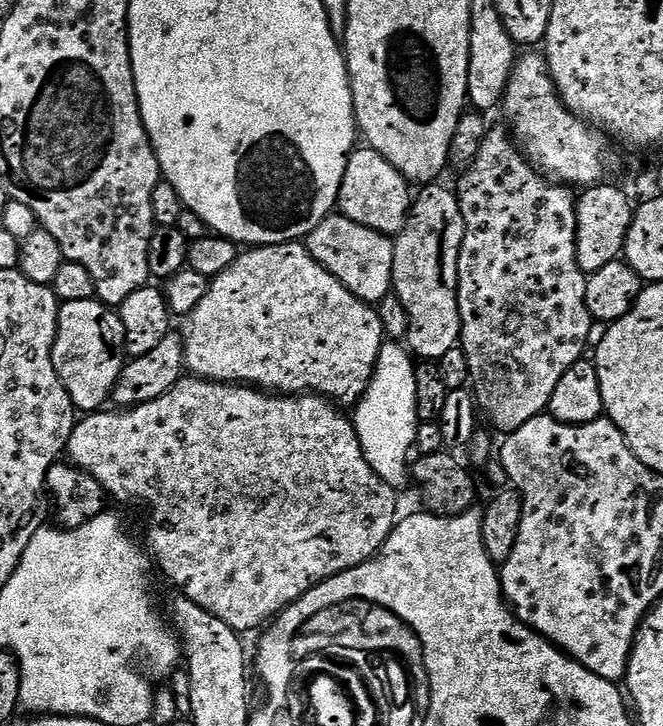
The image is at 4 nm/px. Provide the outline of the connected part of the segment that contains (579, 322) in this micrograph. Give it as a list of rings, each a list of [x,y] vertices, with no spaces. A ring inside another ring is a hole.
[[[489,127],[481,142],[478,154],[473,158],[472,163],[463,169],[464,177],[460,180],[460,185],[455,185],[454,191],[460,209],[462,210],[462,222],[464,223],[464,237],[460,247],[460,257],[458,258],[458,310],[460,311],[460,342],[459,347],[464,349],[466,362],[468,363],[468,375],[470,377],[470,388],[474,393],[474,399],[479,411],[500,431],[500,434],[507,434],[526,426],[530,418],[541,415],[547,409],[550,398],[554,394],[554,386],[558,386],[558,381],[574,362],[578,362],[585,355],[584,347],[588,344],[588,339],[592,336],[594,321],[590,310],[586,306],[586,286],[588,276],[576,261],[576,202],[571,187],[559,182],[553,182],[542,172],[537,172],[524,153],[520,151],[515,139],[510,135],[507,127]]]

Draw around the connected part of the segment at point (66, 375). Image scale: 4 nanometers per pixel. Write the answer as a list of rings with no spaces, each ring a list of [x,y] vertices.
[[[97,299],[61,303],[52,361],[62,386],[66,386],[66,394],[70,394],[73,406],[84,414],[103,409],[109,403],[120,371],[126,363],[124,327],[119,311]]]

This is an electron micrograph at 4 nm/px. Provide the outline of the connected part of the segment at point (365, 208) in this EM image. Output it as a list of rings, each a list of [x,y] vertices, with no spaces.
[[[367,146],[360,147],[353,151],[346,162],[346,174],[342,178],[338,201],[339,215],[370,230],[378,230],[384,236],[395,237],[404,228],[408,214],[412,211],[414,192],[410,181],[394,170],[394,166],[390,166],[382,154]]]

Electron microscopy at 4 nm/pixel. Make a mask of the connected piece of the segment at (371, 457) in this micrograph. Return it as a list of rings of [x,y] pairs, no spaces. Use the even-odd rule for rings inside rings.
[[[384,343],[380,347],[380,357],[376,363],[372,381],[364,391],[364,397],[354,408],[354,412],[356,412],[356,416],[354,415],[356,433],[358,434],[358,442],[362,446],[362,454],[366,458],[366,462],[370,462],[374,474],[378,474],[378,478],[382,478],[382,482],[386,482],[391,488],[397,490],[403,489],[403,484],[409,483],[410,480],[410,459],[408,460],[408,455],[413,455],[413,444],[418,425],[416,399],[414,398],[415,373],[416,364],[410,355],[409,349],[403,343]]]

